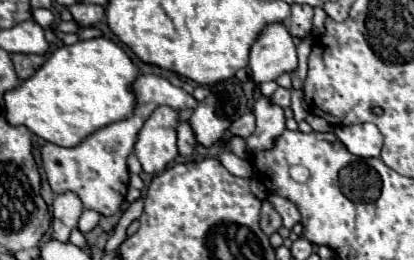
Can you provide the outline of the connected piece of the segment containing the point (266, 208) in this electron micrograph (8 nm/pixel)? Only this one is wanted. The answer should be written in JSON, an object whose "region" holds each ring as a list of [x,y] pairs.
{"region":[[[263,201],[261,217],[259,217],[259,225],[261,225],[261,231],[263,231],[267,237],[273,235],[273,233],[281,227],[279,213],[275,213],[275,209],[271,209],[271,205],[267,205],[267,201]]]}

